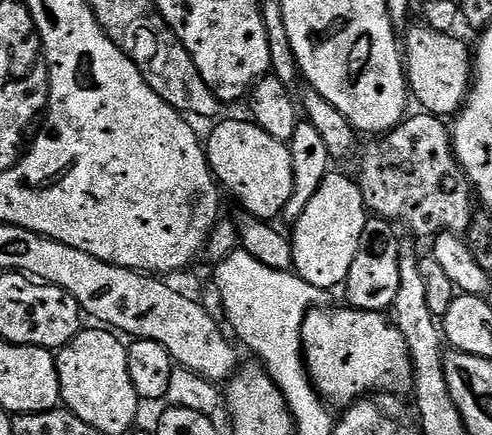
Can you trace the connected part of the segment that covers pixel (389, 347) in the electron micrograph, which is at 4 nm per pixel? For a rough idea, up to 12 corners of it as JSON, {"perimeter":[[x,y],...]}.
{"perimeter":[[314,307],[306,373],[345,409],[409,392],[408,345],[380,311]]}

